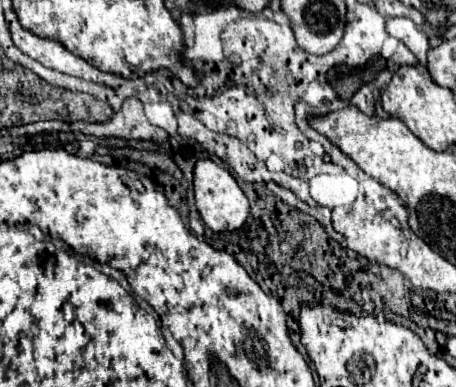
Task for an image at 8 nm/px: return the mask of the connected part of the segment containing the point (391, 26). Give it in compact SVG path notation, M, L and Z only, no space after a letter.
M388 18L386 30L390 36L402 40L418 58L422 70L426 70L426 54L430 50L430 42L428 42L428 34L424 32L424 28L414 24L410 18Z

